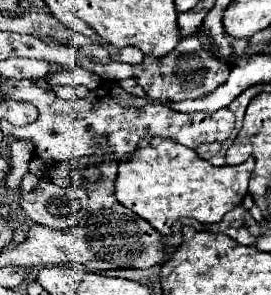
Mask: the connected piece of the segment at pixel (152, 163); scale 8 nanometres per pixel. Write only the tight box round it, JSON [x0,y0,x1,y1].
[117,138,255,236]

